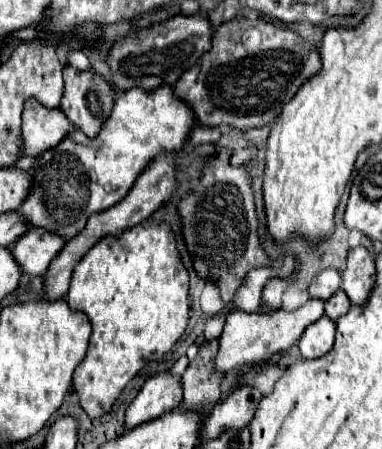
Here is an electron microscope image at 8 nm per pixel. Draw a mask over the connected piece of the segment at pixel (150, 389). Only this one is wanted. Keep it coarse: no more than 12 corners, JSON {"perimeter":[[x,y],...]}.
{"perimeter":[[179,377],[145,381],[125,413],[125,431],[179,407]]}

